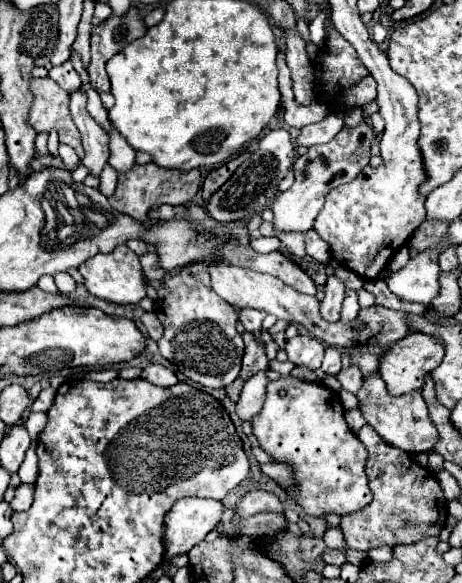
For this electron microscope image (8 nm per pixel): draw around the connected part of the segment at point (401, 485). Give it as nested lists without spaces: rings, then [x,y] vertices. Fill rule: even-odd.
[[[364,424],[356,436],[368,448],[368,466],[366,474],[370,480],[370,490],[374,494],[372,502],[356,512],[342,518],[344,540],[354,550],[370,550],[376,546],[398,546],[398,544],[416,544],[428,536],[438,536],[446,524],[446,498],[440,490],[434,472],[422,468],[412,456],[404,450],[384,444],[384,440]],[[430,474],[430,482],[428,482]]]

